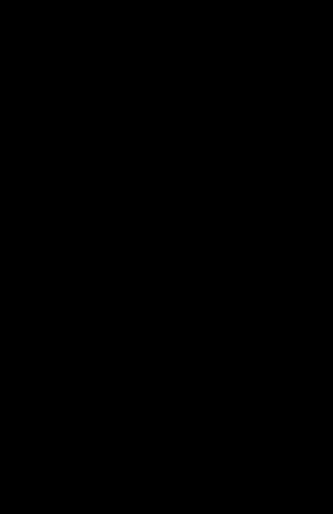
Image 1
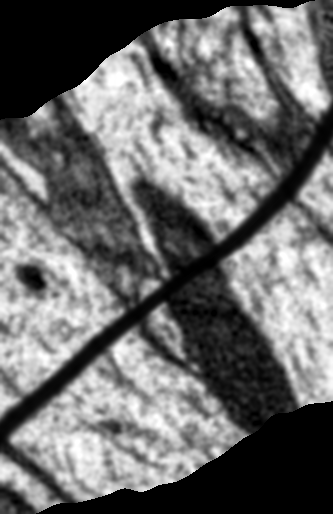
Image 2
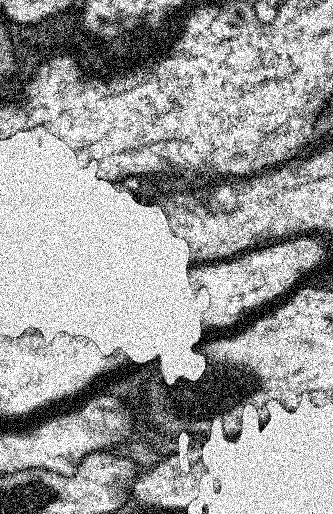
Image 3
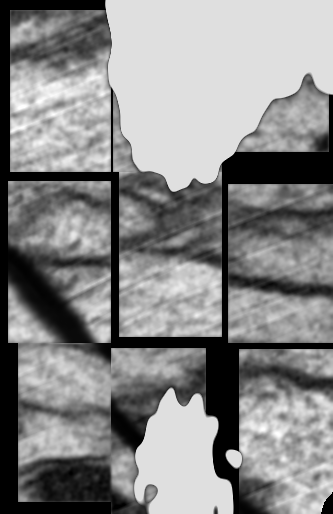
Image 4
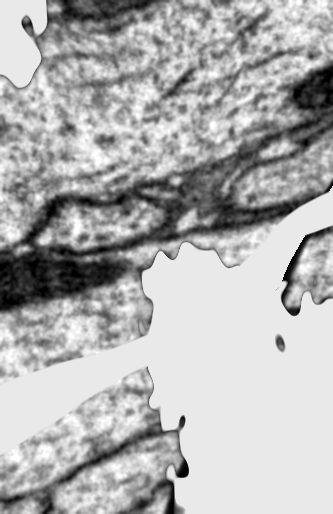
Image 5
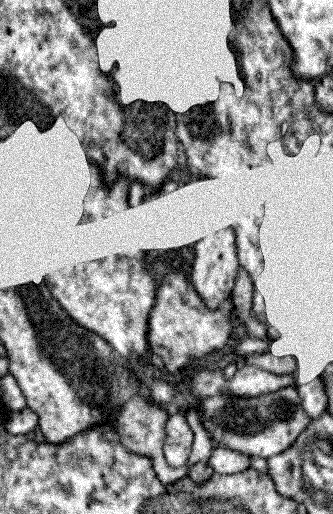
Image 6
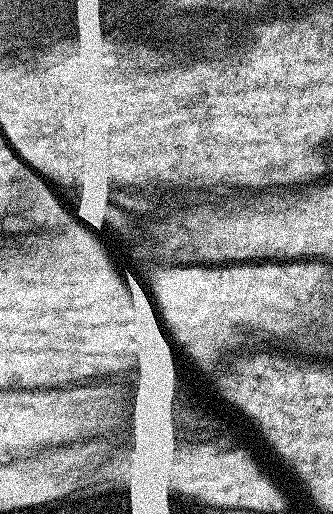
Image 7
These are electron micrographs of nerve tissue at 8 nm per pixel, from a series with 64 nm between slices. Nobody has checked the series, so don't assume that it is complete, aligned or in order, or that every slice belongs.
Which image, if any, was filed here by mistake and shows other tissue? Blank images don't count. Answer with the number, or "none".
6

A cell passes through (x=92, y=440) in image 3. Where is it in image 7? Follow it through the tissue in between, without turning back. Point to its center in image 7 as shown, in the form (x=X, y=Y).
(x=6, y=426)

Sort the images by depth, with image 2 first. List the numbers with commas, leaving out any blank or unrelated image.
2, 5, 4, 7, 3

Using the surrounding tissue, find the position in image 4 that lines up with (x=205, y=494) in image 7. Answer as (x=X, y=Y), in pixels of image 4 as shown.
(x=121, y=494)

